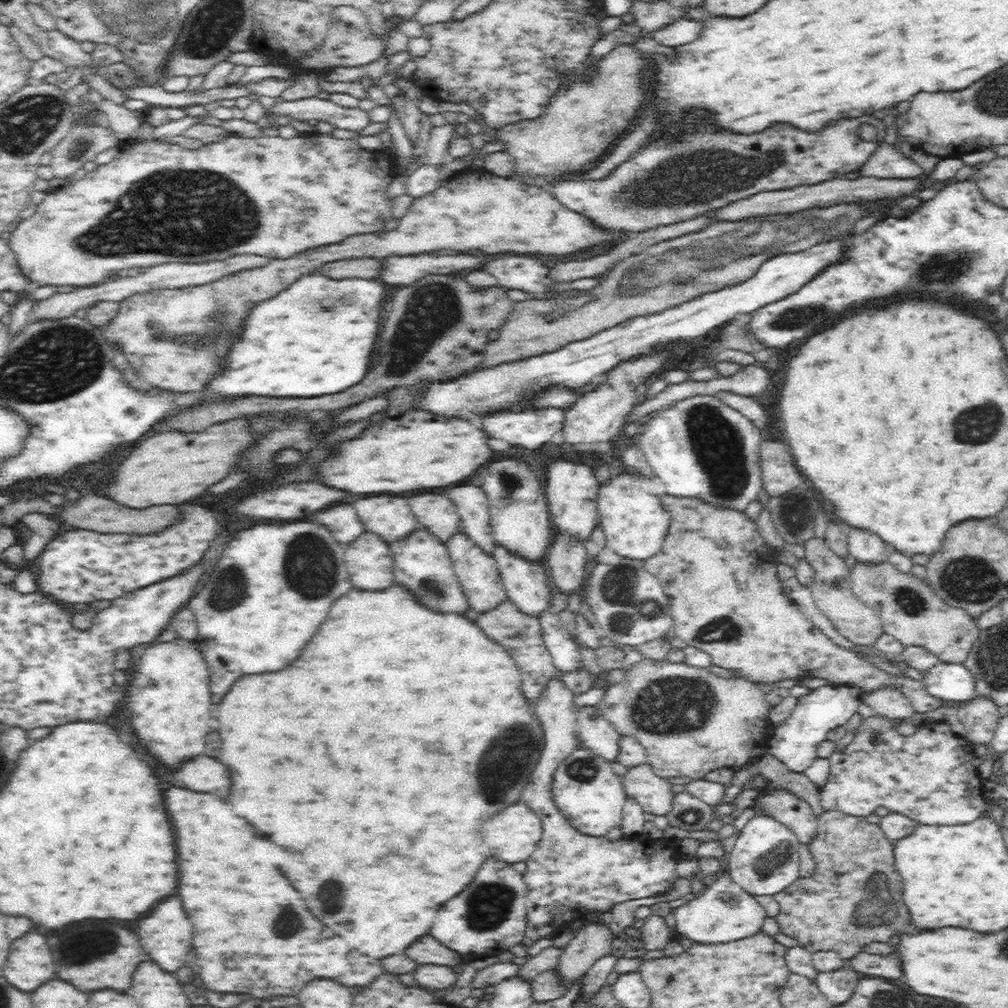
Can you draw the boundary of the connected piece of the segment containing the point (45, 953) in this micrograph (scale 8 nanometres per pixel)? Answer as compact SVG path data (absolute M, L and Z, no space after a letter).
M30 932L16 940L12 944L12 954L6 958L2 974L8 984L20 992L34 992L44 982L52 980L56 974L56 964L46 936Z

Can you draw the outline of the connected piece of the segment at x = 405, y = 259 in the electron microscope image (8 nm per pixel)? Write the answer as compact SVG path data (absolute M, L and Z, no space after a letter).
M479 252L461 254L420 253L386 257L386 264L379 279L386 284L406 286L430 275L453 275L466 271L480 271L490 255Z

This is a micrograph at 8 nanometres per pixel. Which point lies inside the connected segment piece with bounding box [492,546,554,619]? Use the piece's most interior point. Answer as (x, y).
(527, 586)

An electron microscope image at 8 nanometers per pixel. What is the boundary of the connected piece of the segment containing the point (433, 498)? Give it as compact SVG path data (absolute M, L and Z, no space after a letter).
M422 494L408 498L412 514L421 528L432 534L436 541L447 545L450 540L461 532L460 519L456 507L440 494Z

